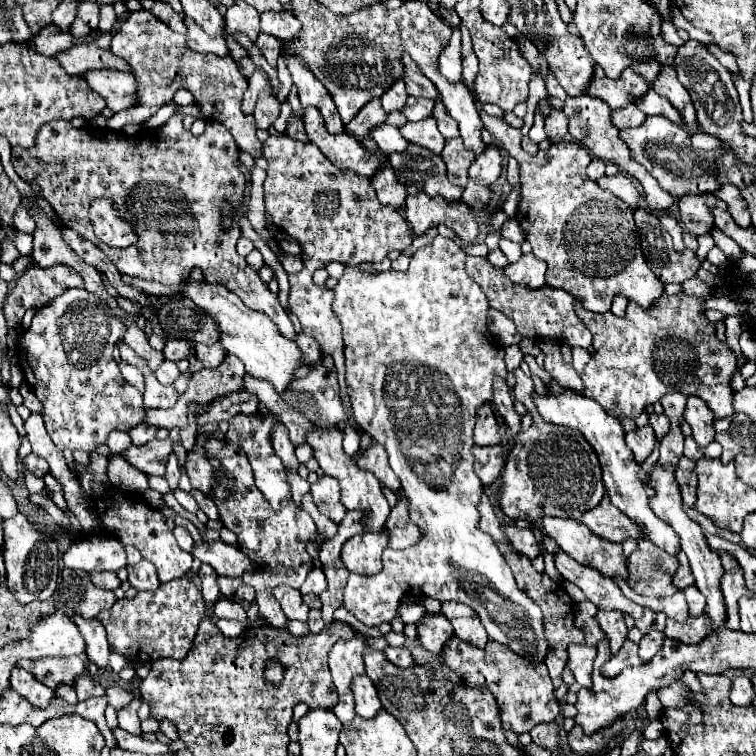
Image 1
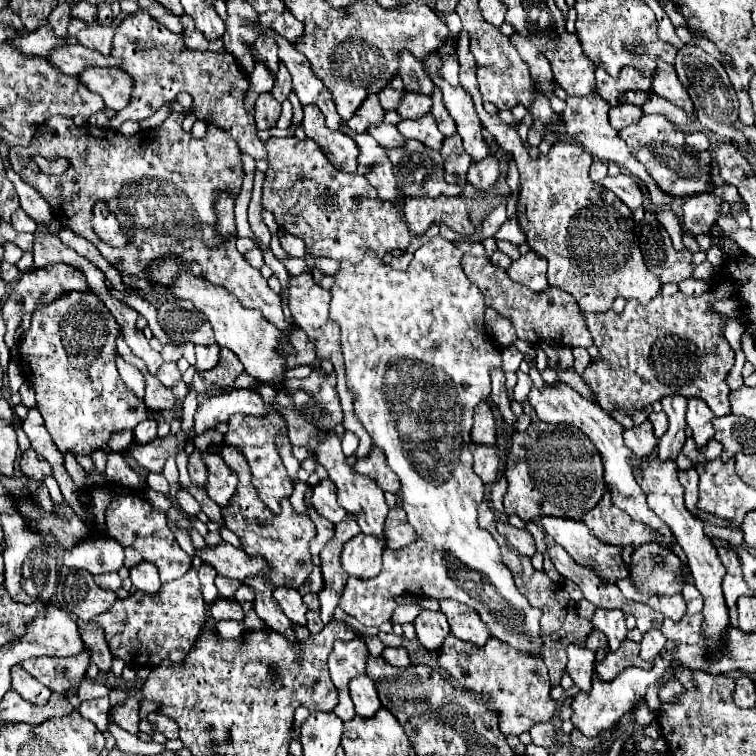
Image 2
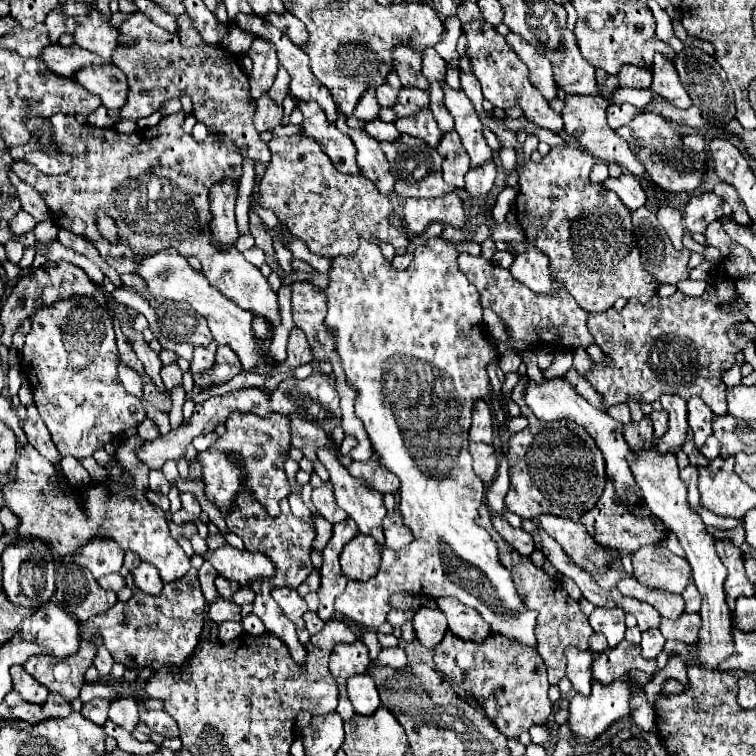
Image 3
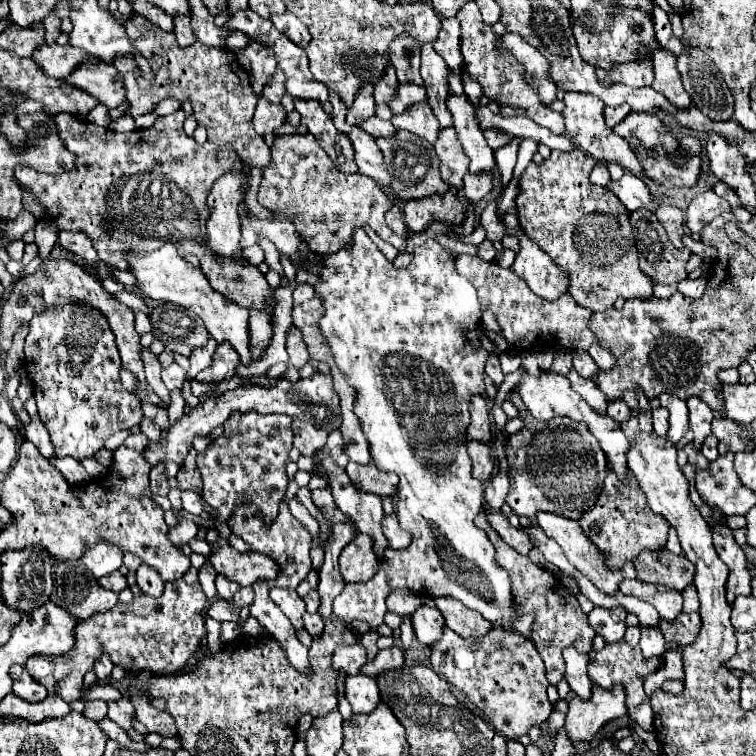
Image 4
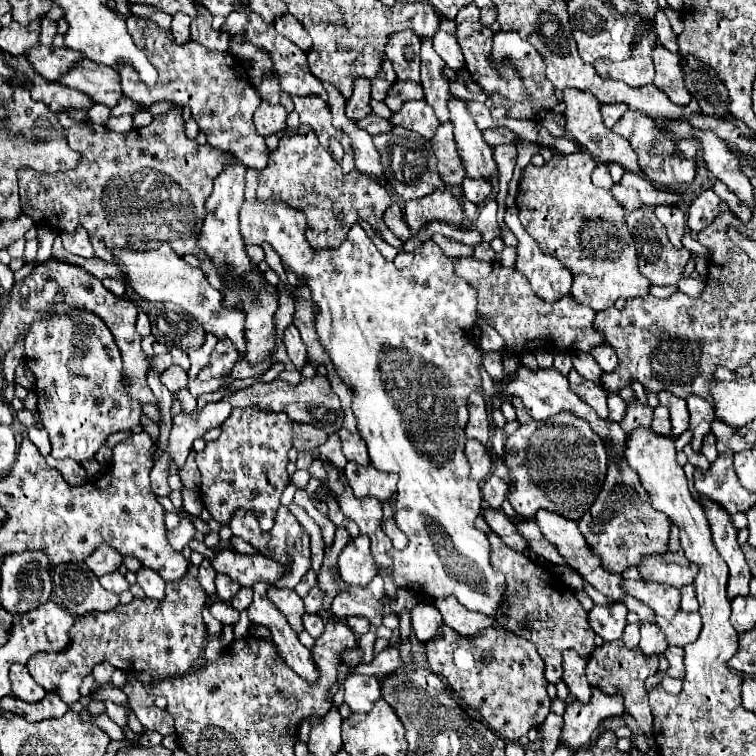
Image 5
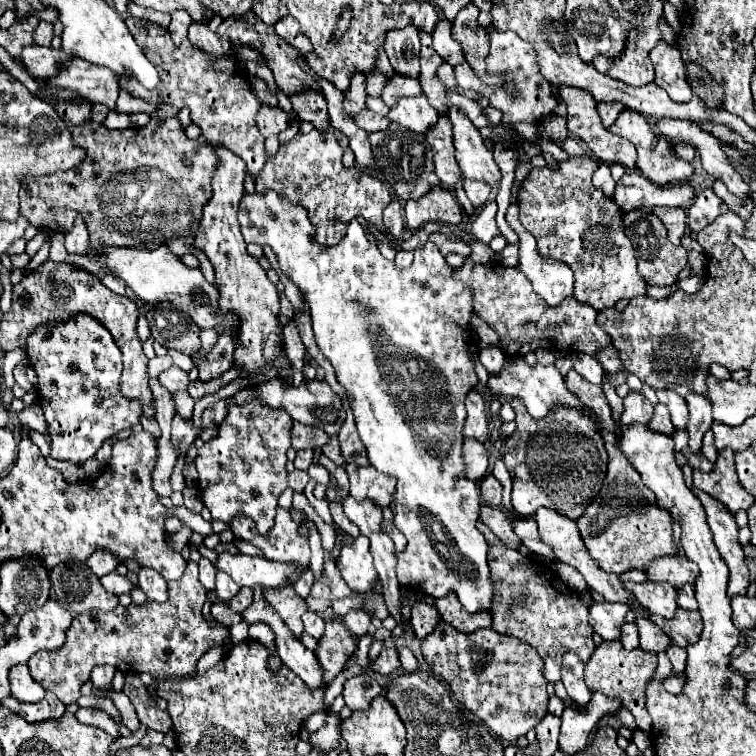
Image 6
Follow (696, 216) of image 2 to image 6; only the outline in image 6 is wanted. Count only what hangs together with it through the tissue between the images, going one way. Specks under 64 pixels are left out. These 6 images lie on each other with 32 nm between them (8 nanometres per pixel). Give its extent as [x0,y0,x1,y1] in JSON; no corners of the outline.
[688,188,726,232]

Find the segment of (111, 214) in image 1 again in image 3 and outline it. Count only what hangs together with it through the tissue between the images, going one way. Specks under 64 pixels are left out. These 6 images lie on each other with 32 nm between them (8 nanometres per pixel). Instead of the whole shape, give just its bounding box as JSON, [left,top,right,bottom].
[96,210,120,244]

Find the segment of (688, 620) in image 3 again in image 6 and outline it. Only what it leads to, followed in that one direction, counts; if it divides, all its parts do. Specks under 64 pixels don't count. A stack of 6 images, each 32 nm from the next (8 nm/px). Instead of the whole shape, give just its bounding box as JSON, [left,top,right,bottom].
[652,608,702,646]

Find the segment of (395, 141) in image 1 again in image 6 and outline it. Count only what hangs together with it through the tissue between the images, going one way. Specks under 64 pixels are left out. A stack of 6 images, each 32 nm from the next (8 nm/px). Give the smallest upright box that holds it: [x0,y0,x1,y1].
[354,110,390,132]

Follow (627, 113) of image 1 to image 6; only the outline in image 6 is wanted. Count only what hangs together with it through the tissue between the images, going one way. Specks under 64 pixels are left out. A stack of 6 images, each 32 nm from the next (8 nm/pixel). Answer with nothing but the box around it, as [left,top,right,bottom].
[598,102,626,128]

